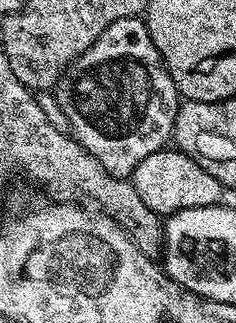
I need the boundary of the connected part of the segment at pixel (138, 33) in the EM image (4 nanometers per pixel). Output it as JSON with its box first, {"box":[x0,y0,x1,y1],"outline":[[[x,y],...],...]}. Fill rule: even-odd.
{"box":[94,16,180,178],"outline":[[[141,16],[116,19],[100,35],[102,43],[96,49],[96,59],[112,59],[116,55],[124,55],[124,93],[128,101],[140,103],[138,111],[142,109],[142,115],[138,115],[138,127],[134,131],[134,137],[124,137],[122,147],[98,153],[94,158],[104,167],[106,173],[117,177],[129,178],[137,167],[148,155],[167,148],[168,142],[174,136],[174,120],[180,104],[178,88],[172,83],[172,75],[168,75],[166,64],[162,62],[160,51],[156,51],[156,43],[152,43],[152,35],[148,35],[148,27]]]}

